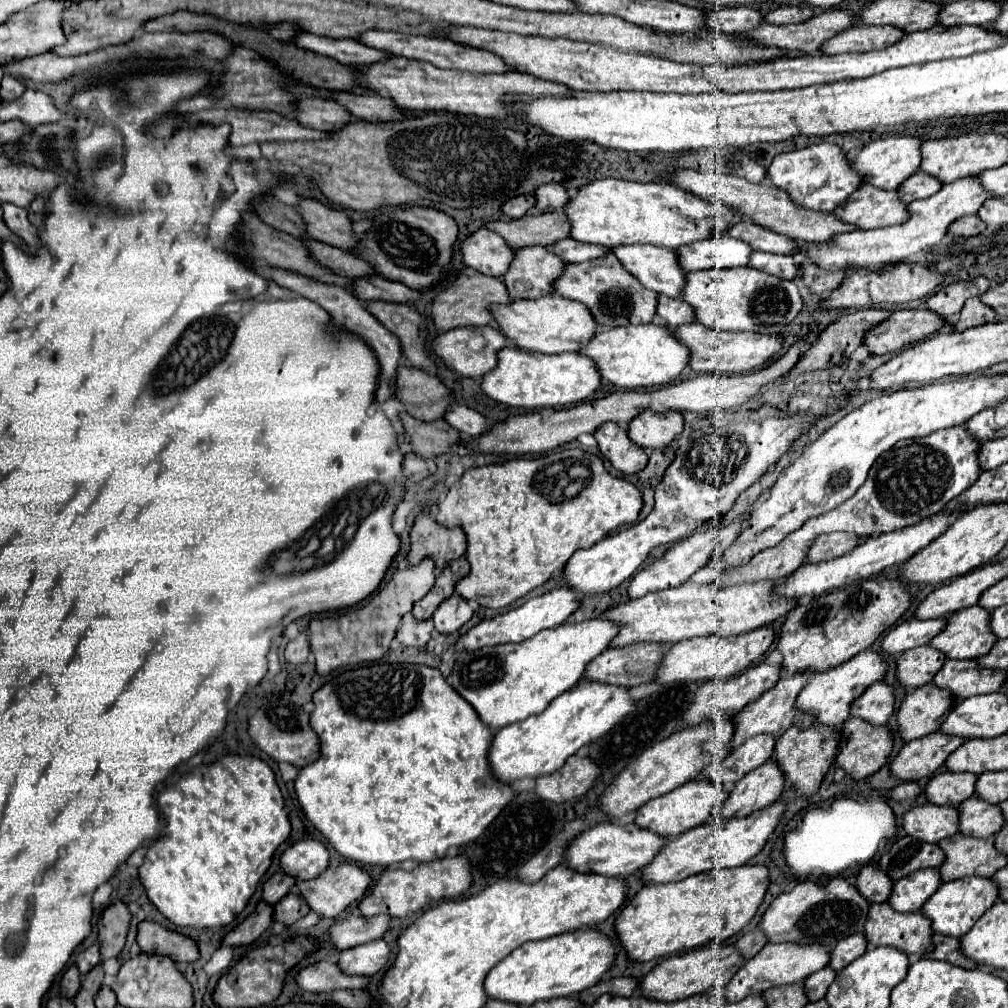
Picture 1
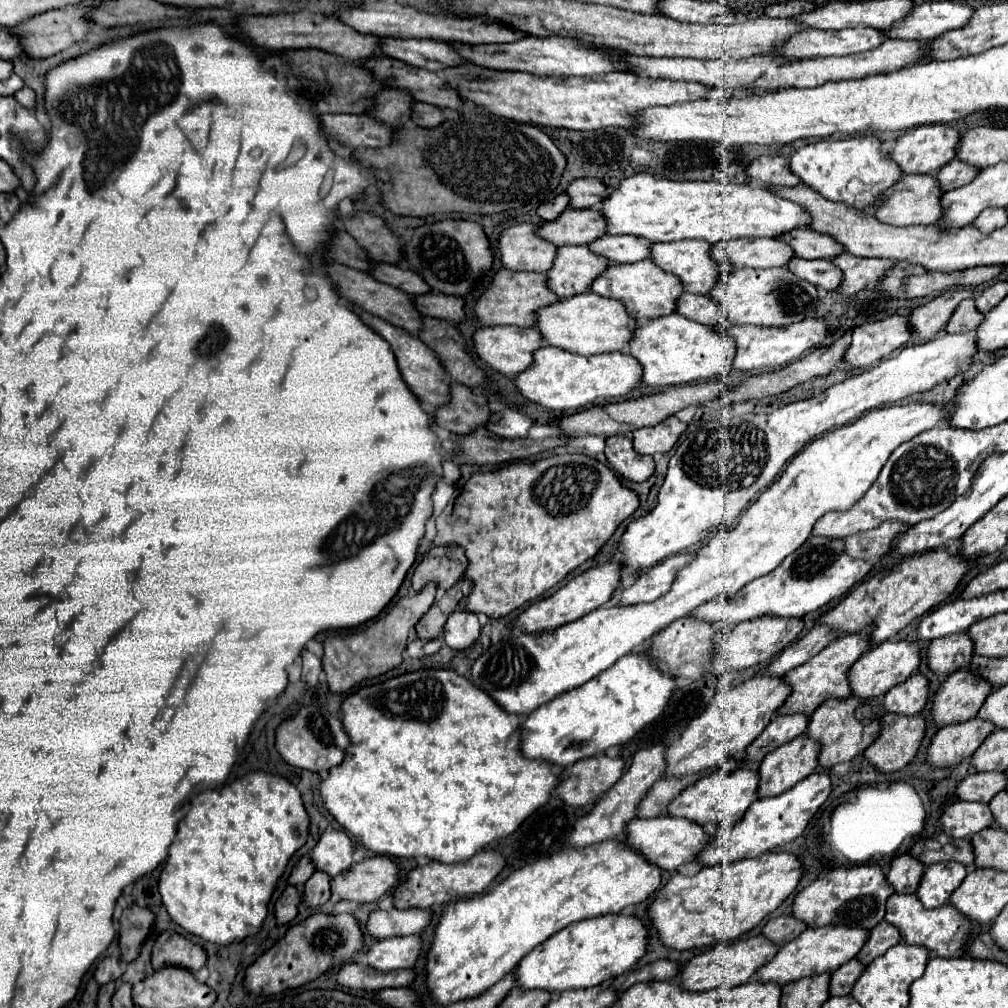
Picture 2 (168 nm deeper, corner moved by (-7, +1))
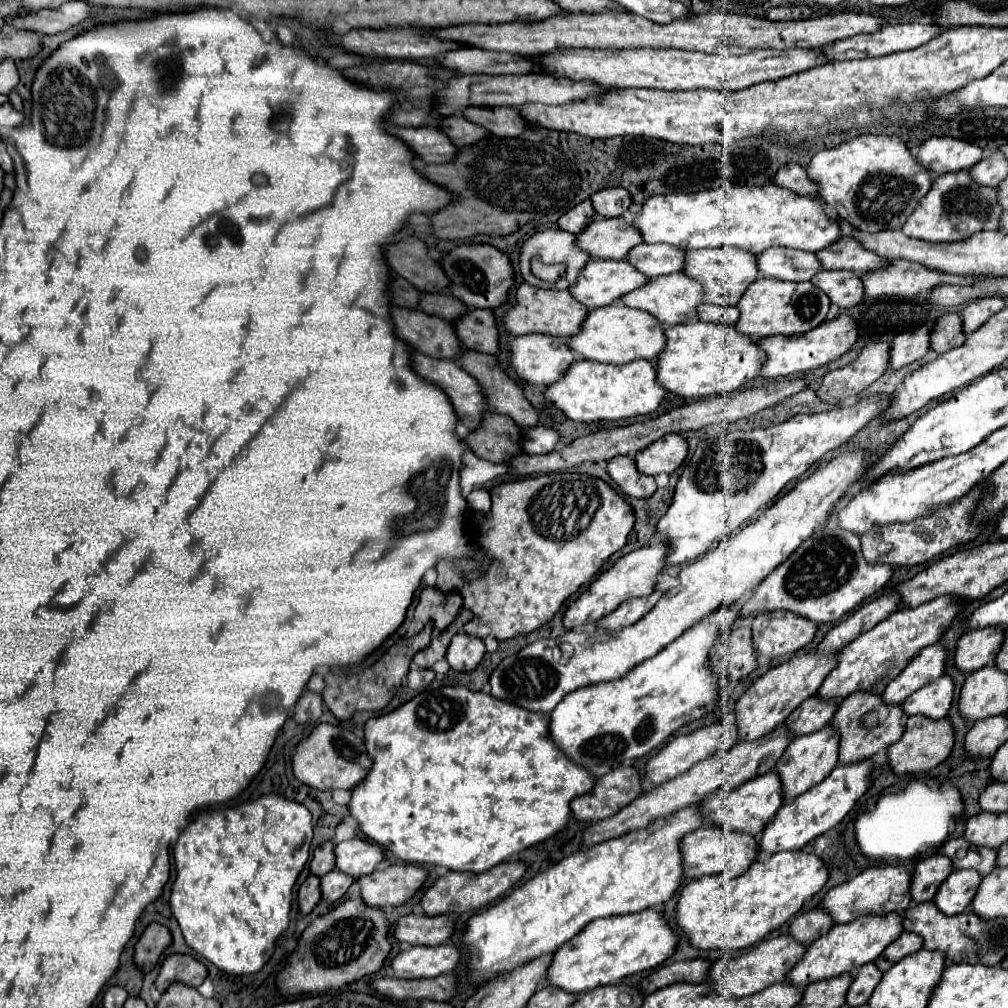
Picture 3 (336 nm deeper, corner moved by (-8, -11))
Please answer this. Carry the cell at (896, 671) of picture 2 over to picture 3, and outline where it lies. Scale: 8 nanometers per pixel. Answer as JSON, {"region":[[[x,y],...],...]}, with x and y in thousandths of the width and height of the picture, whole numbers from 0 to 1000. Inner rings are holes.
{"region":[[[935,639],[917,643],[909,653],[903,655],[899,665],[895,665],[877,685],[875,692],[879,698],[895,698],[903,688],[933,673],[938,665],[940,645]]]}

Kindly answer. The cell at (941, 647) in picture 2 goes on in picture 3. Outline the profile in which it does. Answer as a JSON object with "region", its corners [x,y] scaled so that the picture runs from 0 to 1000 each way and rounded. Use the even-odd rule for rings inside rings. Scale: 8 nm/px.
{"region":[[[982,621],[982,623],[968,623],[958,627],[948,641],[948,661],[954,667],[966,667],[982,657],[990,649],[994,641],[996,621]]]}

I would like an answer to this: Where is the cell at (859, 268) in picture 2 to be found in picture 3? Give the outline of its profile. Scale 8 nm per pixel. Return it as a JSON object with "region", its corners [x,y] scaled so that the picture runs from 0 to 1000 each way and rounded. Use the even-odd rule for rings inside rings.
{"region":[[[887,258],[881,266],[861,270],[855,274],[859,294],[897,294],[905,296],[913,290],[921,290],[931,282],[966,282],[978,274],[946,274],[940,270],[931,270],[915,262],[901,258]]]}

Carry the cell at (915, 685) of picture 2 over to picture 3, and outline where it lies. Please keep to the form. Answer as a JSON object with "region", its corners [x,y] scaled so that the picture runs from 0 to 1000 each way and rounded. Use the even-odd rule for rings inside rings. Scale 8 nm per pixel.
{"region":[[[933,671],[931,675],[919,679],[917,683],[901,690],[895,702],[901,710],[917,708],[921,712],[931,714],[931,712],[938,712],[944,694],[946,694],[946,675],[942,671]]]}

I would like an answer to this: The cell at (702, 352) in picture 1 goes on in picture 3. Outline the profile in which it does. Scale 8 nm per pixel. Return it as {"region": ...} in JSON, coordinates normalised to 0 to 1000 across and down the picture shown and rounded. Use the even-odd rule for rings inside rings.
{"region":[[[835,312],[827,317],[819,317],[817,321],[810,323],[808,327],[794,331],[794,333],[762,333],[760,337],[754,337],[752,343],[760,349],[762,357],[756,363],[754,373],[758,375],[778,375],[790,369],[806,367],[812,363],[817,363],[825,357],[831,357],[835,351],[839,351],[851,337],[851,323],[849,317],[841,312]]]}

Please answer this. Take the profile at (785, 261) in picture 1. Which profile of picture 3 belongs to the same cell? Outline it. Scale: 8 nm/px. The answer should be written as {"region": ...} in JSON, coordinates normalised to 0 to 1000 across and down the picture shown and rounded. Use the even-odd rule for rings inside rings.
{"region":[[[815,268],[806,276],[806,282],[817,288],[825,302],[841,308],[857,296],[855,274],[845,268]]]}

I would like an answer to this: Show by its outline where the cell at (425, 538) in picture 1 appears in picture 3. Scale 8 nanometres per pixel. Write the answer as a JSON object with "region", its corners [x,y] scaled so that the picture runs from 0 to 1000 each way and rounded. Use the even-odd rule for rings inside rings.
{"region":[[[421,583],[417,589],[417,599],[411,605],[413,627],[417,627],[425,617],[429,617],[433,625],[440,625],[448,619],[456,603],[458,593],[454,587],[438,589],[433,583]]]}

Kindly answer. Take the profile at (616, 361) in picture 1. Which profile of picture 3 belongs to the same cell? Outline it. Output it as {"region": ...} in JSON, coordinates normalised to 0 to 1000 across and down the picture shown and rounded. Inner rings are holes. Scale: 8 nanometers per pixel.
{"region":[[[683,319],[661,327],[661,345],[653,355],[653,379],[679,395],[720,393],[754,371],[760,351],[746,333],[732,329],[728,323],[708,319]]]}

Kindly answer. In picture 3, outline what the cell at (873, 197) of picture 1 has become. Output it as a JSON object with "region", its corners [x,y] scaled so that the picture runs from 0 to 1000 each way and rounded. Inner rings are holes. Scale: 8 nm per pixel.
{"region":[[[960,169],[931,175],[903,218],[895,224],[895,230],[919,240],[950,240],[964,234],[966,230],[990,228],[994,206],[990,206],[986,198],[990,198],[990,187],[970,187],[970,183],[962,179]]]}

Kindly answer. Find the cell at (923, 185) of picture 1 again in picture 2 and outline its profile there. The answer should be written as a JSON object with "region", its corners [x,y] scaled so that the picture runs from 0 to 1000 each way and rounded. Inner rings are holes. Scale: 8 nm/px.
{"region":[[[943,159],[941,163],[938,163],[938,165],[928,173],[928,179],[932,181],[934,190],[941,190],[941,188],[945,188],[945,187],[951,187],[951,185],[961,183],[969,173],[971,173],[969,167],[965,167],[965,165],[961,165],[961,163],[955,163],[955,161],[951,161],[951,159]]]}

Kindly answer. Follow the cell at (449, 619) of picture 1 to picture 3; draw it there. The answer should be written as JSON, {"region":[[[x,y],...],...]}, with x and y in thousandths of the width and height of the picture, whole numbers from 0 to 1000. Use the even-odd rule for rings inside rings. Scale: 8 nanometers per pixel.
{"region":[[[460,627],[452,629],[444,641],[442,655],[452,667],[468,667],[480,651],[480,637],[476,633],[468,633]]]}

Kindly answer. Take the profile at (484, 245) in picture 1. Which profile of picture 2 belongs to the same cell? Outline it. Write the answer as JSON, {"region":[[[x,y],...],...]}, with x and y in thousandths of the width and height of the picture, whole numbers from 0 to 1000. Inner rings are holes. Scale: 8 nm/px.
{"region":[[[511,222],[495,232],[495,258],[503,268],[543,270],[551,256],[551,244],[531,232],[531,222]]]}

